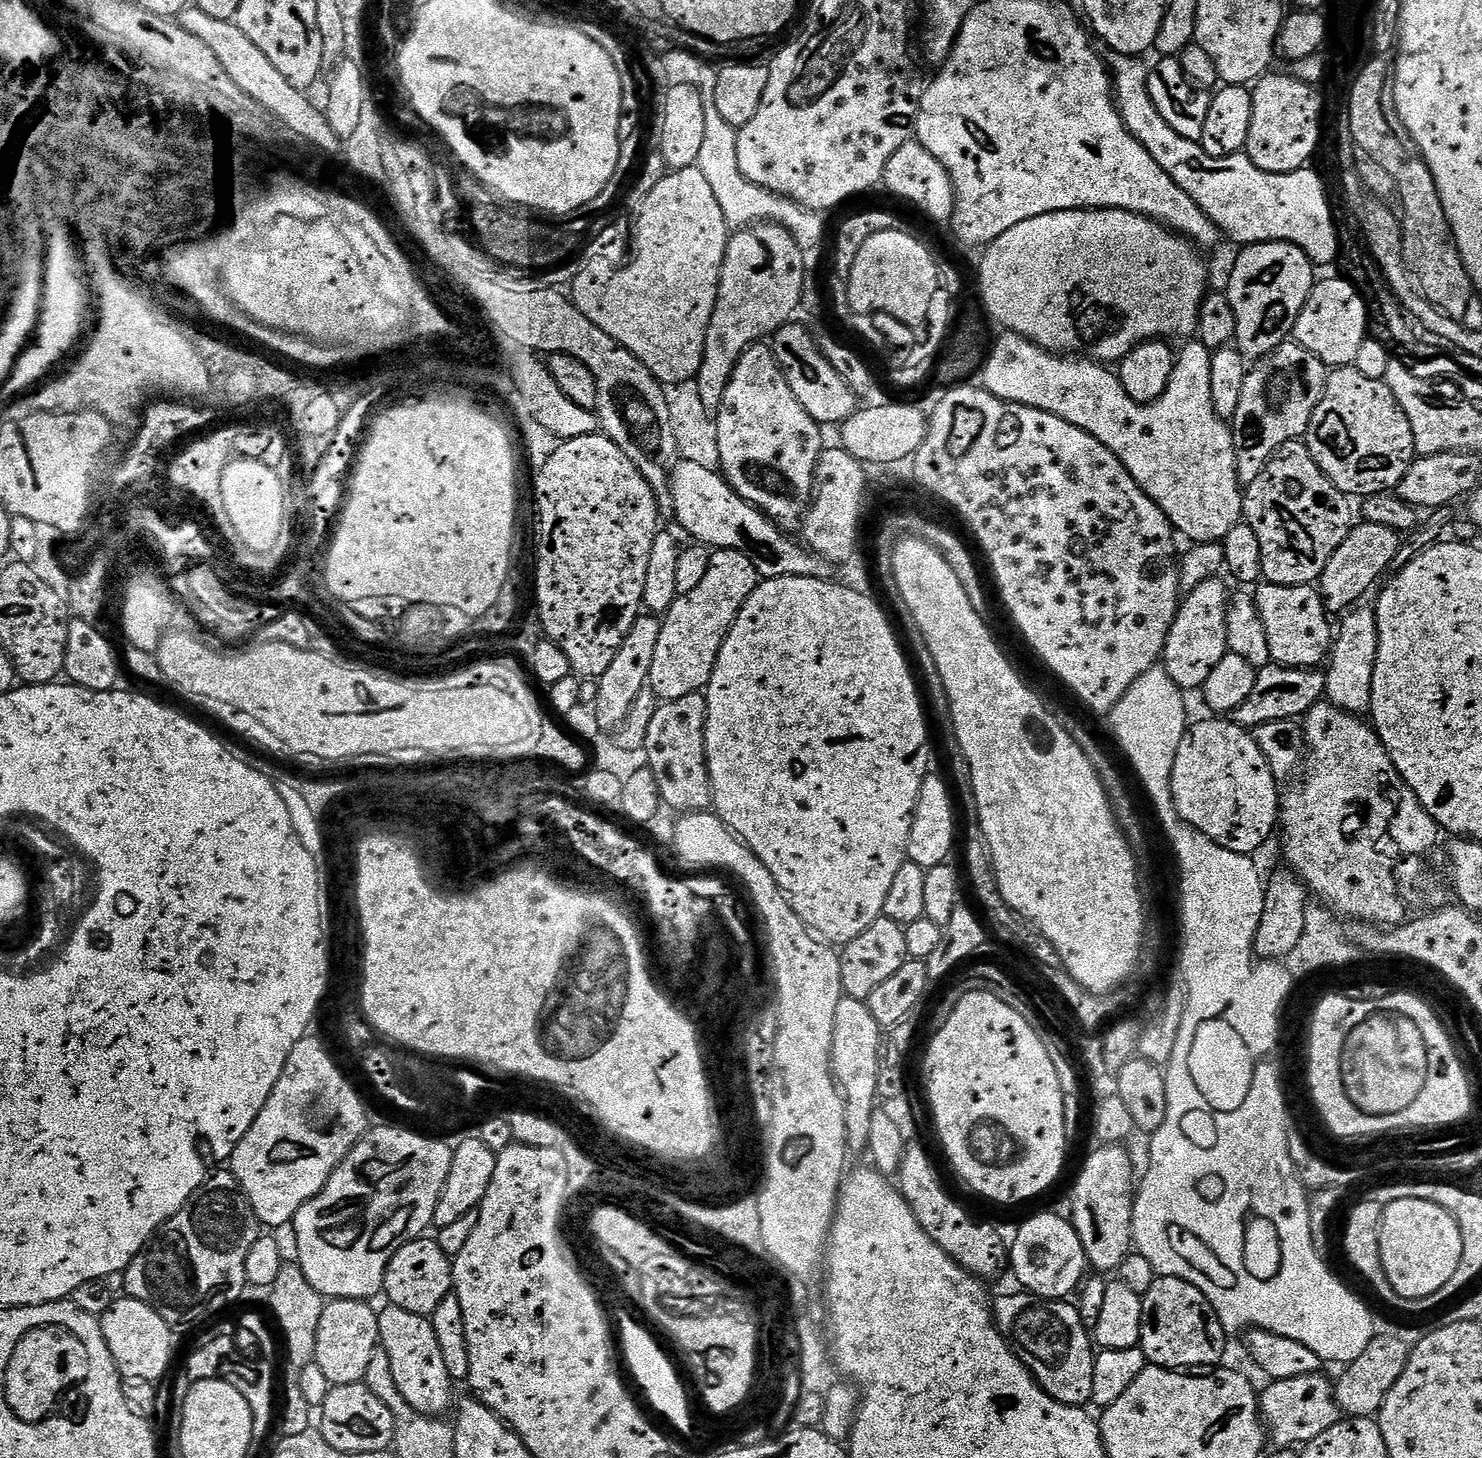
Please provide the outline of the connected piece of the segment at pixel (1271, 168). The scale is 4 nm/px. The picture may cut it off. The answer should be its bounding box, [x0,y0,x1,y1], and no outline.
[1246,74,1324,174]

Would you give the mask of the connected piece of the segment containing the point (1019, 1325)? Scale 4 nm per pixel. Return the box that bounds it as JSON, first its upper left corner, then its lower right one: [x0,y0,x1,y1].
[992,1291,1096,1406]

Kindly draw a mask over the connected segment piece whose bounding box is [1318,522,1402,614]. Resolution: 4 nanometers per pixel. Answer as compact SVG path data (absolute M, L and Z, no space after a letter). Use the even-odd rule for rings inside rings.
M1360 522L1349 532L1348 537L1334 550L1330 562L1326 562L1326 570L1318 581L1320 595L1324 597L1324 607L1329 613L1344 614L1353 606L1359 605L1360 600L1372 588L1372 583L1389 567L1396 563L1396 555L1402 543L1401 533L1390 526L1378 526Z

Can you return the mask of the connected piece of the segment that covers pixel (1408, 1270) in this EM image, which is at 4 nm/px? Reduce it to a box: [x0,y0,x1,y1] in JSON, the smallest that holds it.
[1380,1200,1462,1300]

